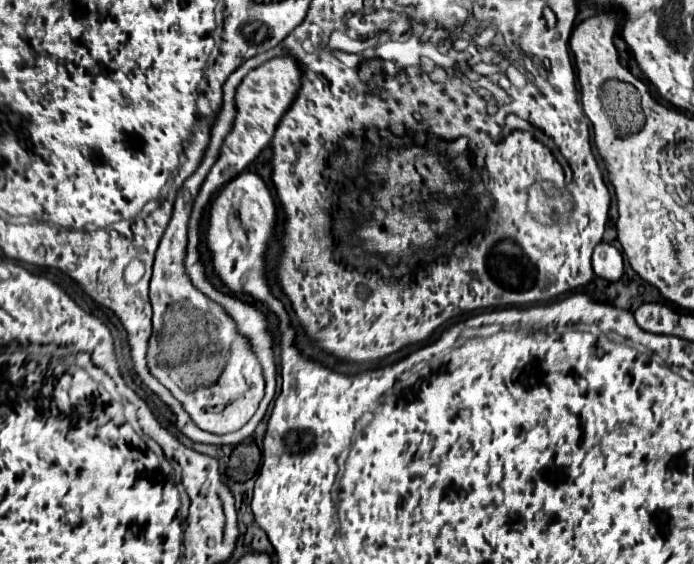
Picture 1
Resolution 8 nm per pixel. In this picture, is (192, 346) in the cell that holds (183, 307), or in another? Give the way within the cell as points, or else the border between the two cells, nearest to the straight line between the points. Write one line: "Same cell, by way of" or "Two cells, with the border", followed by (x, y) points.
Same cell, by way of (191, 327)

